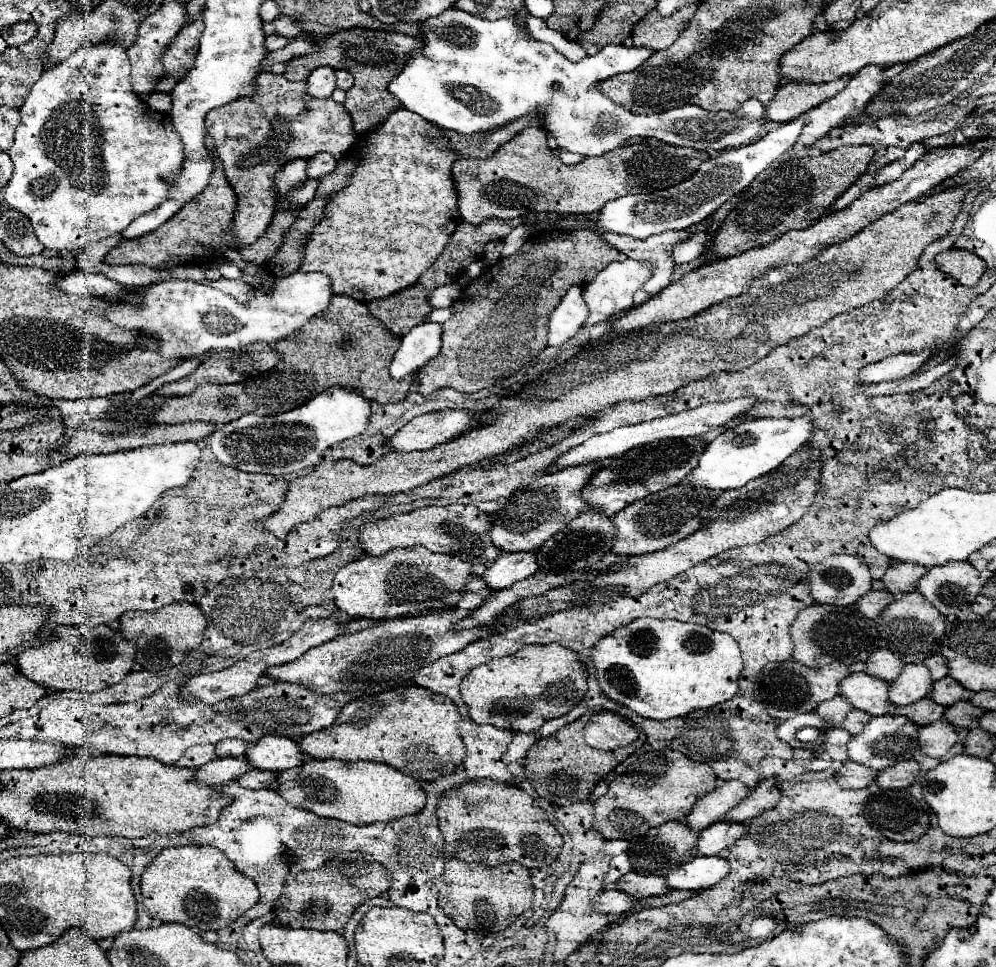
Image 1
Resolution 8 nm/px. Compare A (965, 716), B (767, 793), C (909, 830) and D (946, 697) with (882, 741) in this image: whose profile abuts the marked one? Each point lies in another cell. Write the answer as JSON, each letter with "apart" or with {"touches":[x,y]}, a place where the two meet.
{"A":"apart","B":"apart","C":"apart","D":"apart"}

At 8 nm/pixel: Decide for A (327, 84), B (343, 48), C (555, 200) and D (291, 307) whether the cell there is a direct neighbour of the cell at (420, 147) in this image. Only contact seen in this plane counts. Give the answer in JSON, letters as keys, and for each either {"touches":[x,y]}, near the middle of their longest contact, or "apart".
{"A":"apart","B":{"touches":[382,122]},"C":{"touches":[454,190]},"D":{"touches":[322,273]}}

